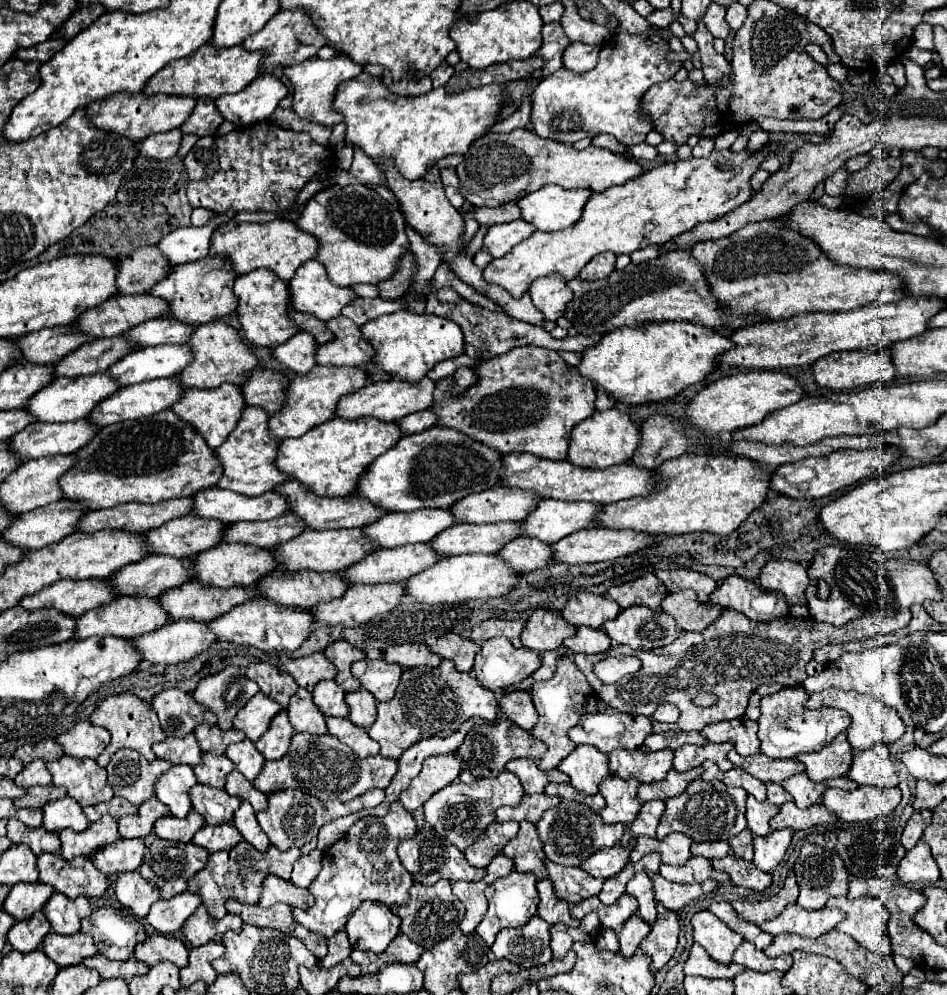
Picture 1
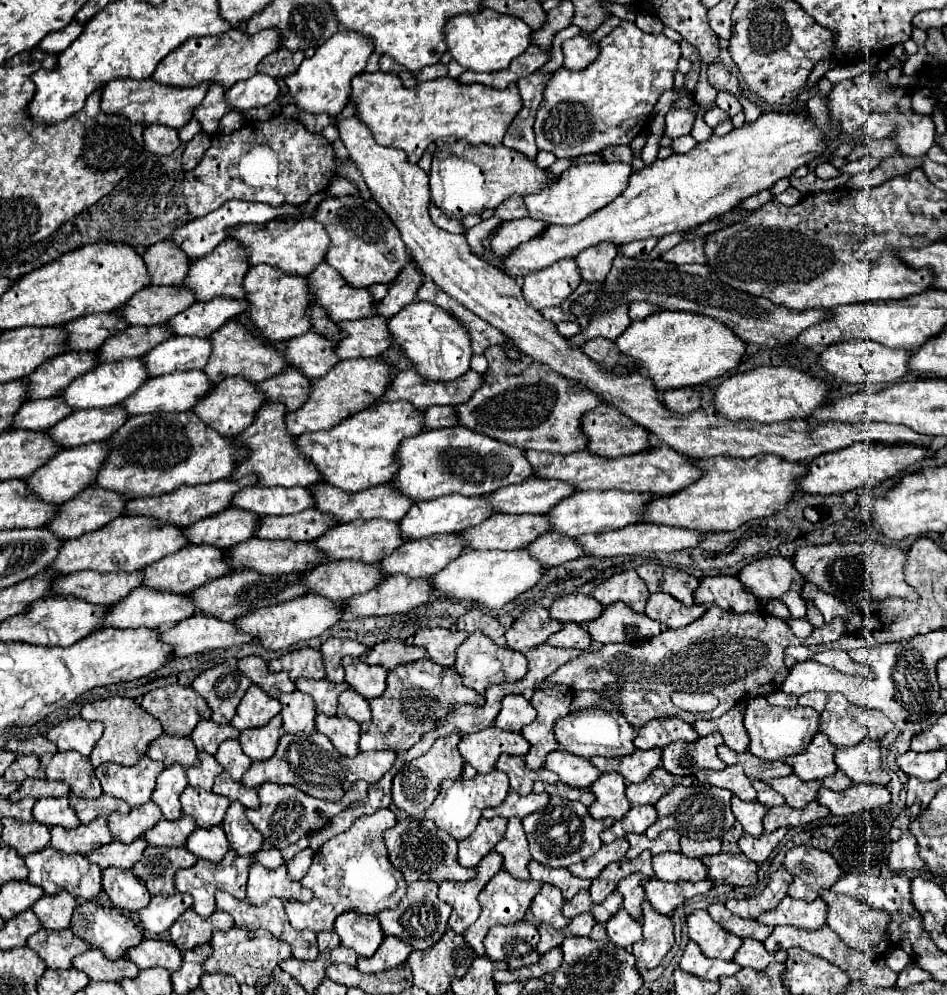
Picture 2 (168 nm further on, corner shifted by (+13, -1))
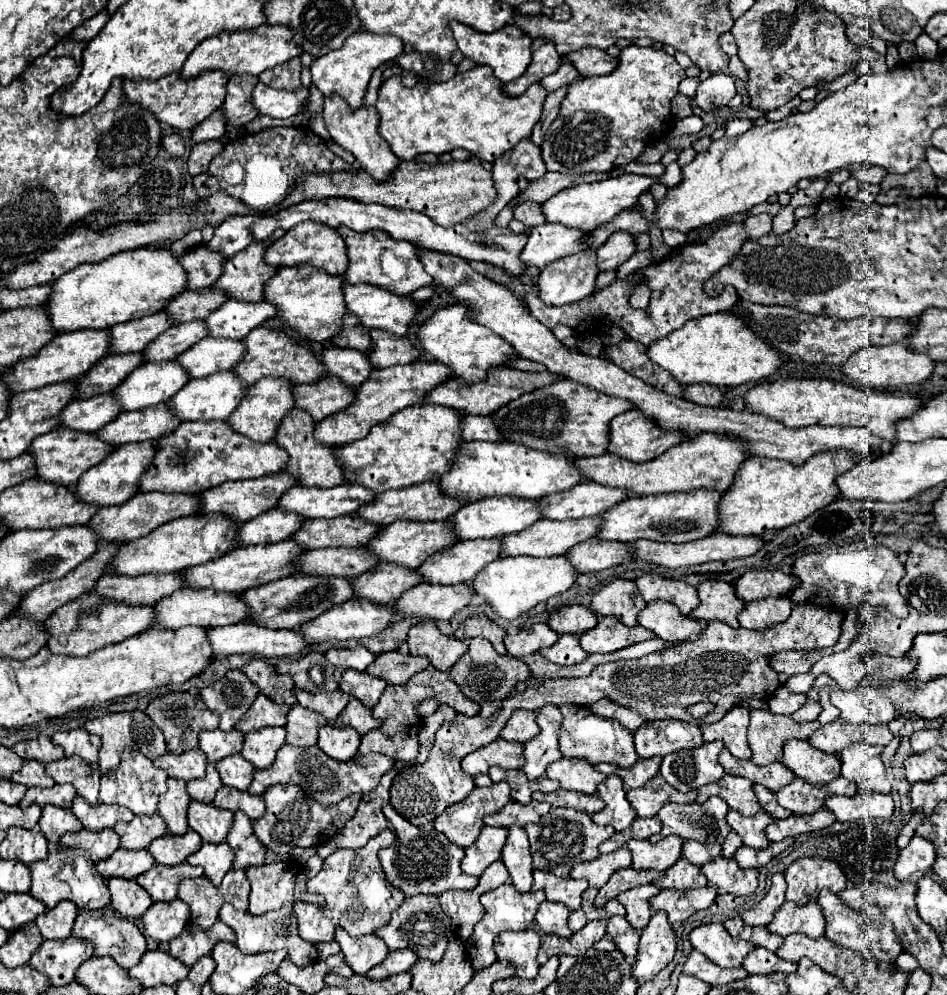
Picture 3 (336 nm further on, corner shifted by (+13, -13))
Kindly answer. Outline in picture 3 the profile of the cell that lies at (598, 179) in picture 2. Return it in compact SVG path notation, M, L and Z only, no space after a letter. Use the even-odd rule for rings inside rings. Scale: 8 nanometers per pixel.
M672 162L666 166L666 174L654 178L654 176L638 176L638 174L622 174L616 178L608 178L602 182L592 182L592 184L580 184L580 186L572 186L572 188L564 188L562 192L554 194L552 198L548 198L546 202L540 204L546 222L552 224L562 224L568 228L578 228L578 230L594 230L606 222L610 222L620 210L624 208L632 208L638 204L638 196L644 190L650 190L650 186L660 180L666 188L672 188L680 182L680 166L678 162Z

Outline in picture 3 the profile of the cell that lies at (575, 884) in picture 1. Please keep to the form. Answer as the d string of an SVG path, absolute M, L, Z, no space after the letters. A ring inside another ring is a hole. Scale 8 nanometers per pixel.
M534 870L534 884L532 890L544 890L546 898L550 902L560 902L568 906L570 910L580 908L582 892L588 888L586 880L574 880L574 878L558 878L552 872Z

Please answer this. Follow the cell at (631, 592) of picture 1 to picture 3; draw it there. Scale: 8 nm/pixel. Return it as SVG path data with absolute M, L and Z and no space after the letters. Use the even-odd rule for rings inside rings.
M614 580L606 584L594 598L590 608L598 616L616 616L626 626L638 624L638 612L644 610L646 602L638 594L632 580Z

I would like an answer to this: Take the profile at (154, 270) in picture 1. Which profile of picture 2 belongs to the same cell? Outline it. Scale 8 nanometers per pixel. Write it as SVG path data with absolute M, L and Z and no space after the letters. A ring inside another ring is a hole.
M168 240L150 246L144 252L144 260L148 264L152 286L160 284L178 286L180 280L184 280L184 276L188 274L188 264L192 262L192 258L184 256L184 252L172 246Z

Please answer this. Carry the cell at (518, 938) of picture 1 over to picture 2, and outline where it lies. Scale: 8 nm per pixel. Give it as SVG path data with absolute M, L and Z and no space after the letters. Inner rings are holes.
M526 920L510 926L494 926L484 940L486 954L492 960L508 962L508 966L514 970L540 960L536 944L538 928Z

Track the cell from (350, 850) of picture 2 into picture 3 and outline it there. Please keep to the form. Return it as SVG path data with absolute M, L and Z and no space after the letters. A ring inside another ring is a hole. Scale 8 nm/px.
M386 828L378 836L370 838L366 846L356 850L340 848L324 860L322 870L308 880L306 890L322 894L326 898L326 906L310 906L304 902L294 904L294 912L298 918L298 932L304 940L312 944L334 940L334 932L338 926L348 930L350 936L364 936L388 924L392 910L396 910L404 902L404 894L400 888L392 886L386 880L386 874L378 860L378 850L392 846L394 840L396 840L394 832Z

